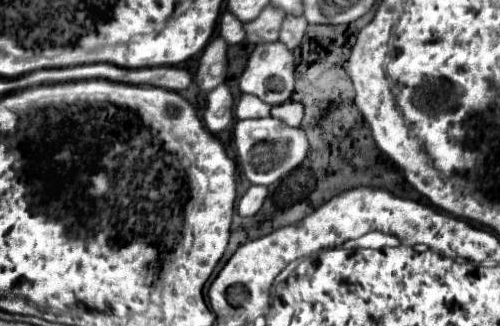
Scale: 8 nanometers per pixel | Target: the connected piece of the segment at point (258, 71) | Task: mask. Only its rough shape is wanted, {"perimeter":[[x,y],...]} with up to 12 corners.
{"perimeter":[[255,46],[239,90],[273,106],[295,90],[295,54]]}

